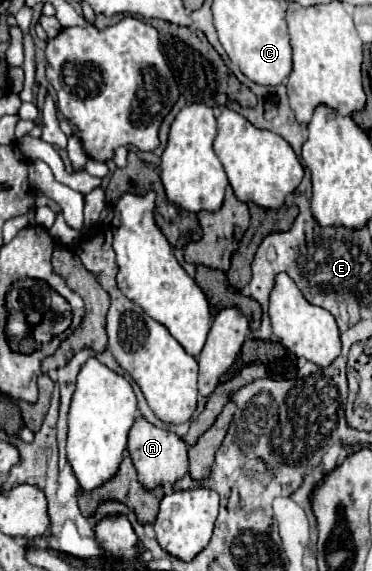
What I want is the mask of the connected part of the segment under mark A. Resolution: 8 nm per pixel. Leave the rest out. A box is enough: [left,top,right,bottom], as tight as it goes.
[128,416,188,488]

